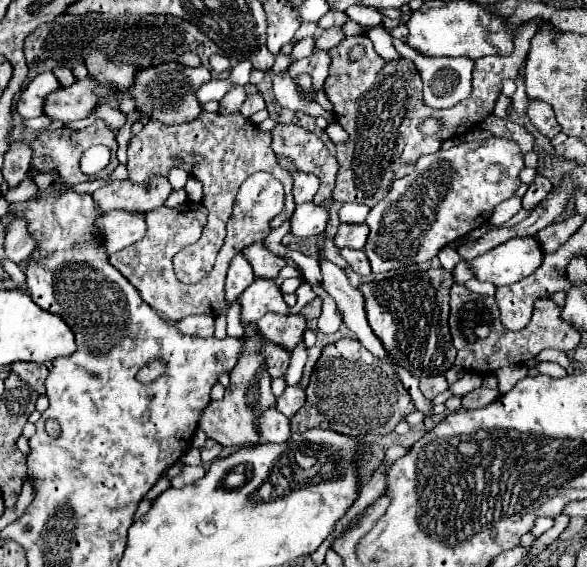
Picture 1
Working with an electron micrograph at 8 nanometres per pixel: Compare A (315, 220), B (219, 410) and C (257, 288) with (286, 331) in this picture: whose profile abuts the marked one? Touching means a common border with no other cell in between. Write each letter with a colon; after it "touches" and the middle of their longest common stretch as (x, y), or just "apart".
A: apart
B: touches (258, 332)
C: touches (276, 313)

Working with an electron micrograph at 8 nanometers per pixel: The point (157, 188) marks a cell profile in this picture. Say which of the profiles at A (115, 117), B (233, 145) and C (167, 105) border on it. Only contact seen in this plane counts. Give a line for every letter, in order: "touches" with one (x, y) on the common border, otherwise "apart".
A: apart
B: touches (146, 180)
C: apart

